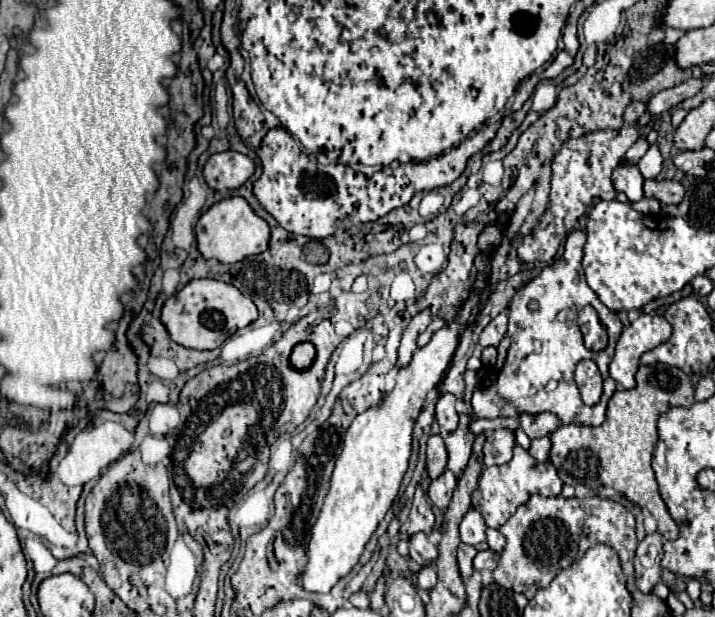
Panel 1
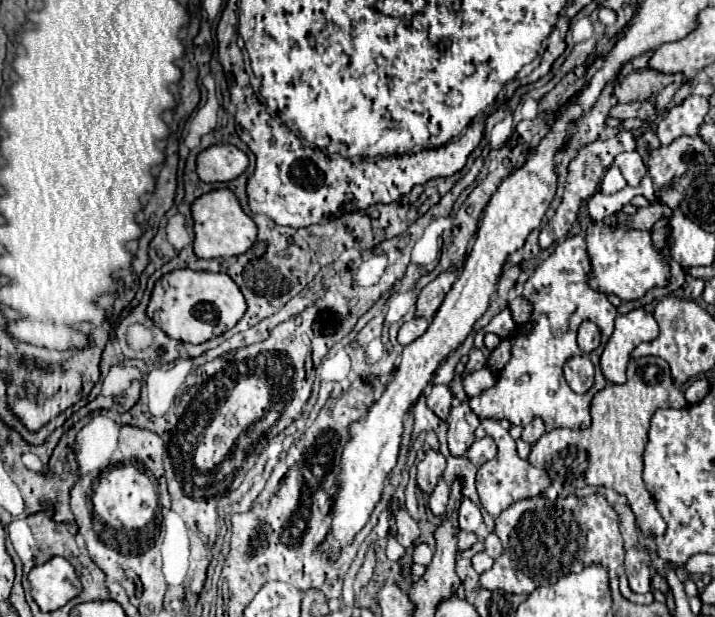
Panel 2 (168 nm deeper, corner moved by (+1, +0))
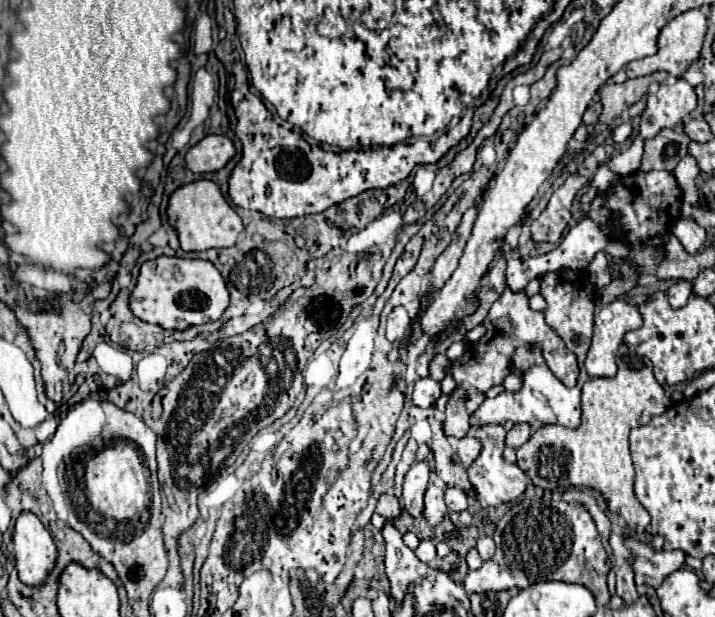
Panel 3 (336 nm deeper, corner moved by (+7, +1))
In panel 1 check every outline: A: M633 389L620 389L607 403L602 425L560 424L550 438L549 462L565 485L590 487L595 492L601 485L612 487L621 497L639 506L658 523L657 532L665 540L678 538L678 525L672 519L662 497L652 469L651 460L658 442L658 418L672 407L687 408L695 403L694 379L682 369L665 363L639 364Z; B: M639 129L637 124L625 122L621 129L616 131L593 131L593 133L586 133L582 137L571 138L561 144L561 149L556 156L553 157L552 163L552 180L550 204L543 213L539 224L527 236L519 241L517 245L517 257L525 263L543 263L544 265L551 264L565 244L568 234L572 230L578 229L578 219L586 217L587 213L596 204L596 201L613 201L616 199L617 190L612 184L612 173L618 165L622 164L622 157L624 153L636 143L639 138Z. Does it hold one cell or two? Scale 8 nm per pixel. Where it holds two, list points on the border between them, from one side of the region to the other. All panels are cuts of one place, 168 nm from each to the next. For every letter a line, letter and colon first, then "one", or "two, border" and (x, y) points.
A: one
B: one

